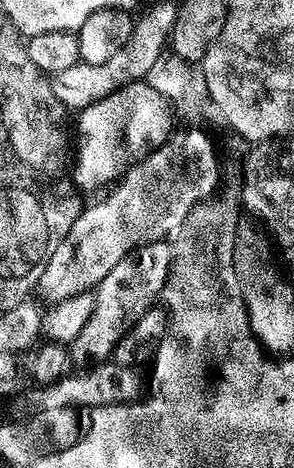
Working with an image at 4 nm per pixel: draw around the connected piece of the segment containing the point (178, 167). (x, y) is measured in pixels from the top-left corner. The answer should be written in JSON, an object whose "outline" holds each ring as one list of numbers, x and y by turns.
{"outline":[[177,128,155,151,130,166,124,176,103,194,104,201,94,202,89,209,88,206,81,208,78,219,74,219,74,227,66,231,66,239,62,239,62,243,58,243,58,251,50,255,46,271,42,271,39,292,44,292,49,297,49,302,55,303,70,295,95,290,97,283,106,279,106,274,117,265,118,259,122,259,139,245,163,241,171,238,175,229,176,232,183,230,184,220,197,205,208,201,221,188,219,185,220,157,216,154,215,143,200,129]]}

